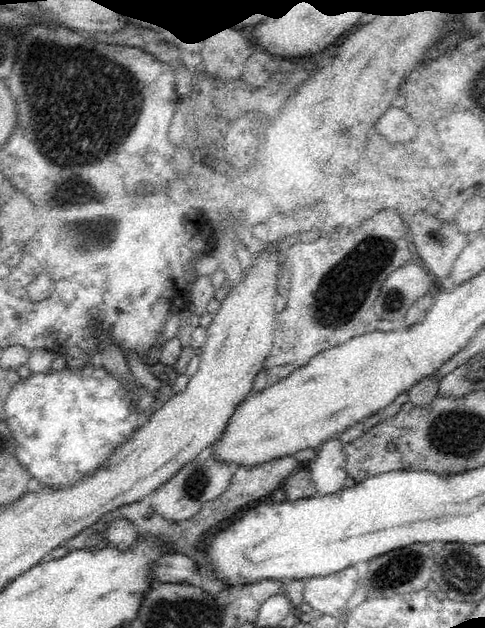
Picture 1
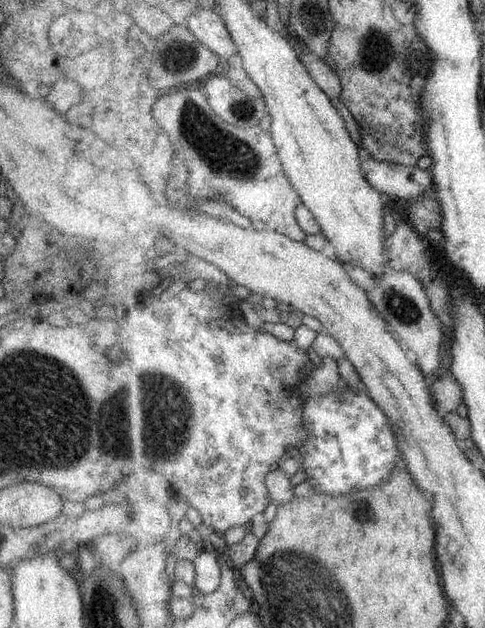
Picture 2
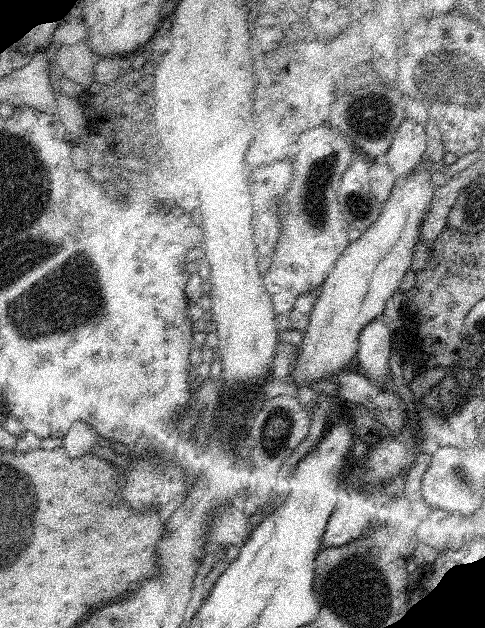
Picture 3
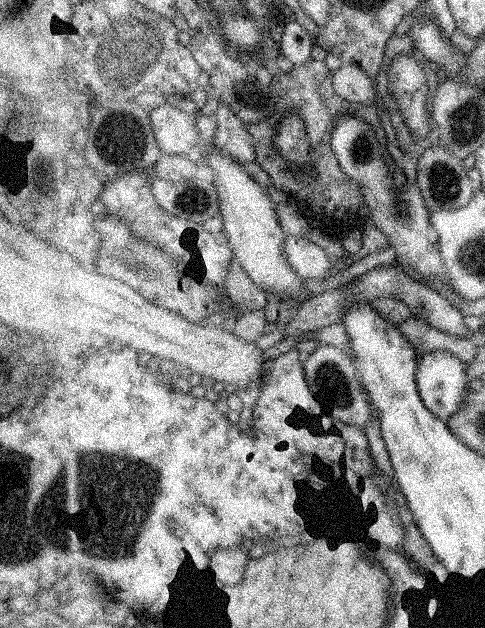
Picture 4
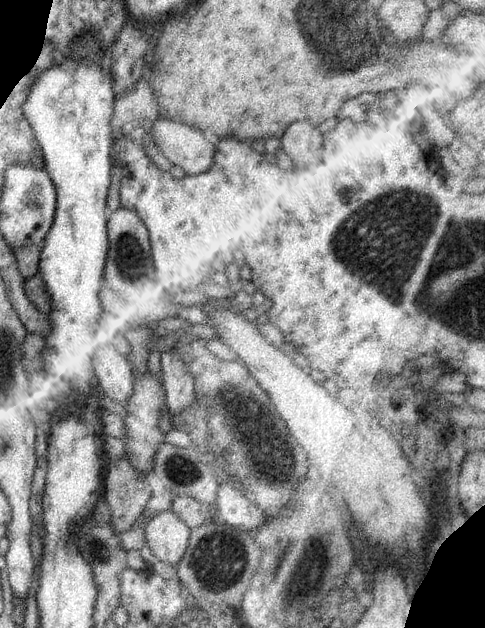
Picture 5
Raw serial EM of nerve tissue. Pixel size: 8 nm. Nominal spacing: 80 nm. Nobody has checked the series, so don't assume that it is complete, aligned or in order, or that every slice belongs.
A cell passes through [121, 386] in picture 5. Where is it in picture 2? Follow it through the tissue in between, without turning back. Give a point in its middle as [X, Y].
[402, 182]

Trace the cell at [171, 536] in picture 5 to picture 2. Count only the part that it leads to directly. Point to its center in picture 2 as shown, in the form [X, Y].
[209, 28]

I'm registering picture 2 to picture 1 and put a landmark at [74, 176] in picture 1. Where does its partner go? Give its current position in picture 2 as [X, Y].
[97, 423]

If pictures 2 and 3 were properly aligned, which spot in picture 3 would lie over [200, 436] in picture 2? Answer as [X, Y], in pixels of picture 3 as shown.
[55, 337]

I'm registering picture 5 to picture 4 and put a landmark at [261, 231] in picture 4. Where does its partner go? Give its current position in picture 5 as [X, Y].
[138, 415]

